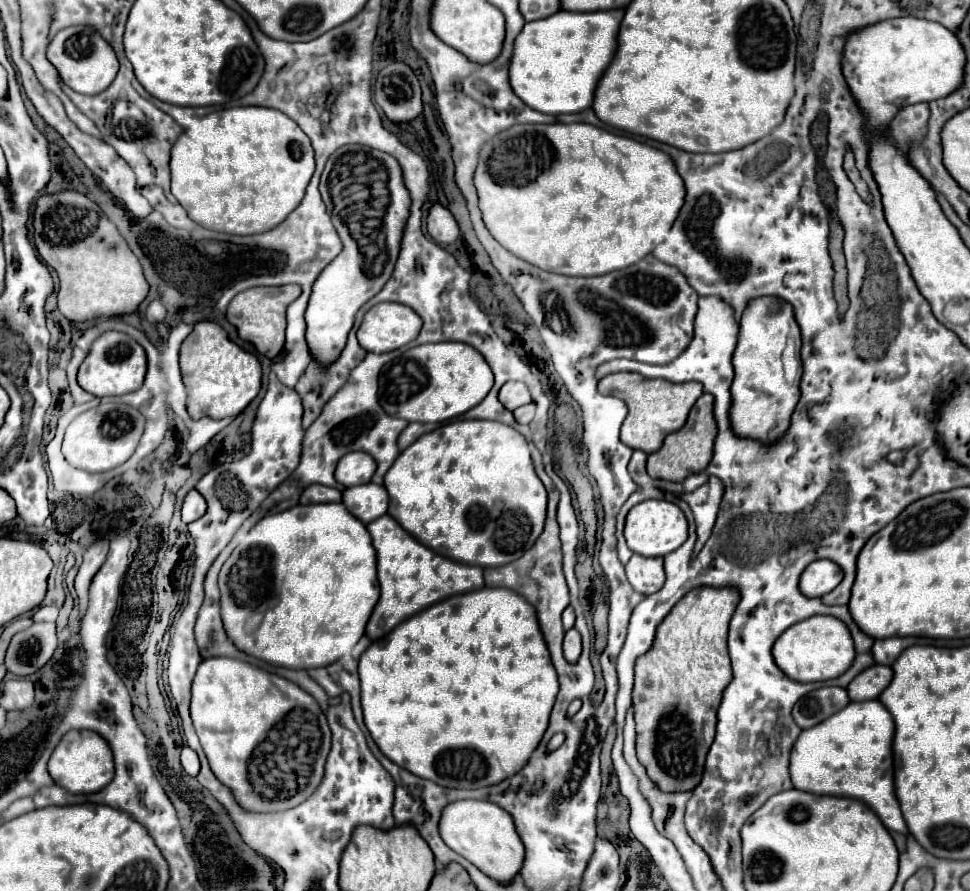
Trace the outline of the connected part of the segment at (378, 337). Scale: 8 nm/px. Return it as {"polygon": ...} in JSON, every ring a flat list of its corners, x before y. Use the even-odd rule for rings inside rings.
{"polygon":[[378,303,366,315,358,329,358,343,364,351,396,351,418,337,422,319,402,303]]}

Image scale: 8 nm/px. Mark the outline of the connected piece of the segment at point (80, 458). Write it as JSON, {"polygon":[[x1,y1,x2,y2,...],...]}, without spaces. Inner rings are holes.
{"polygon":[[102,403,94,409,80,413,66,429,62,453,70,465,88,473,104,473,126,463,138,447,144,433,144,415,124,403],[90,445,90,447,86,447]]}

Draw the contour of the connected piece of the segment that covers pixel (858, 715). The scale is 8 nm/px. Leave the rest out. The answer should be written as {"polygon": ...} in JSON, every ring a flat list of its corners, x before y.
{"polygon":[[862,701,850,703,846,709,834,713,822,721,822,725,810,727,800,733,790,753,790,777,792,785,802,791,810,791,814,795,834,795,834,797,850,797,868,805,882,821,888,831,908,833,900,805,898,803,870,803,870,793,892,793,894,795,894,779,886,779,886,773,878,769,870,769,878,761,878,747,882,743,890,745,892,751,892,737,894,725,892,715,888,709,880,707,880,701]]}

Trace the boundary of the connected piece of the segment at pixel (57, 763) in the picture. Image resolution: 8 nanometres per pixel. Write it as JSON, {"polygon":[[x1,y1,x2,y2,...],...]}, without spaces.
{"polygon":[[88,729,68,731,50,755,48,773,68,793,96,793,104,789,114,777,112,751,108,743,102,741,102,737,94,731,88,731]]}

